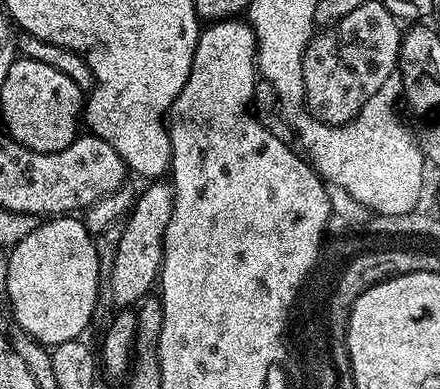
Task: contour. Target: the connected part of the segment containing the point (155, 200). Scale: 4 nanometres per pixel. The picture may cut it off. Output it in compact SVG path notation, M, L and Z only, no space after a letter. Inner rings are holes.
M152 182L148 189L136 200L132 213L123 221L121 241L118 242L118 254L115 255L114 270L109 280L107 295L124 310L139 305L140 301L153 291L160 275L160 265L164 262L164 235L170 222L174 194L168 182Z

